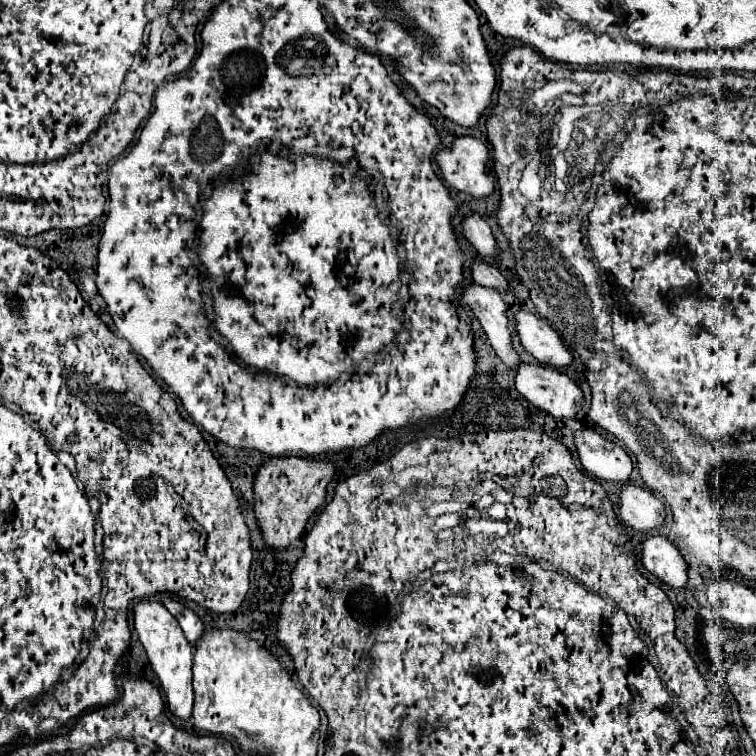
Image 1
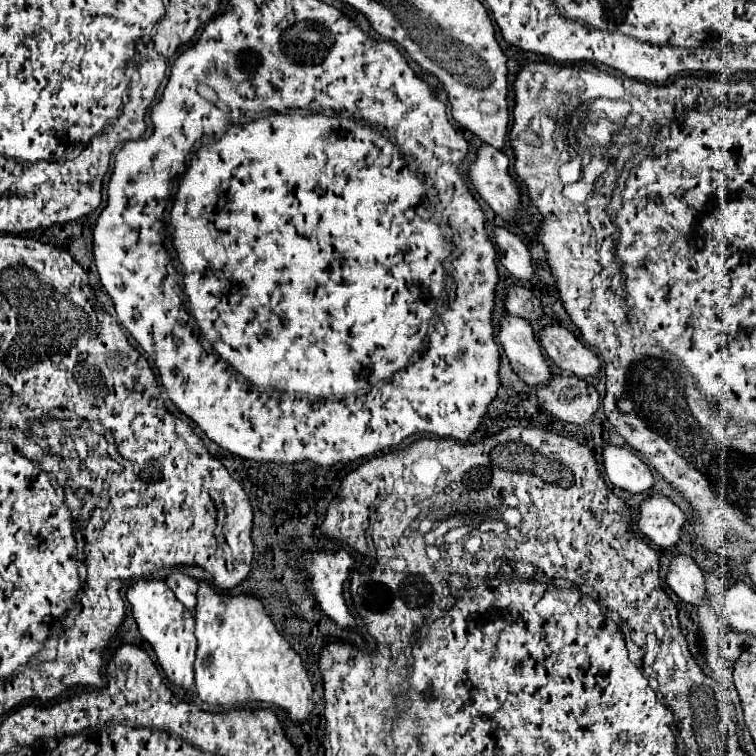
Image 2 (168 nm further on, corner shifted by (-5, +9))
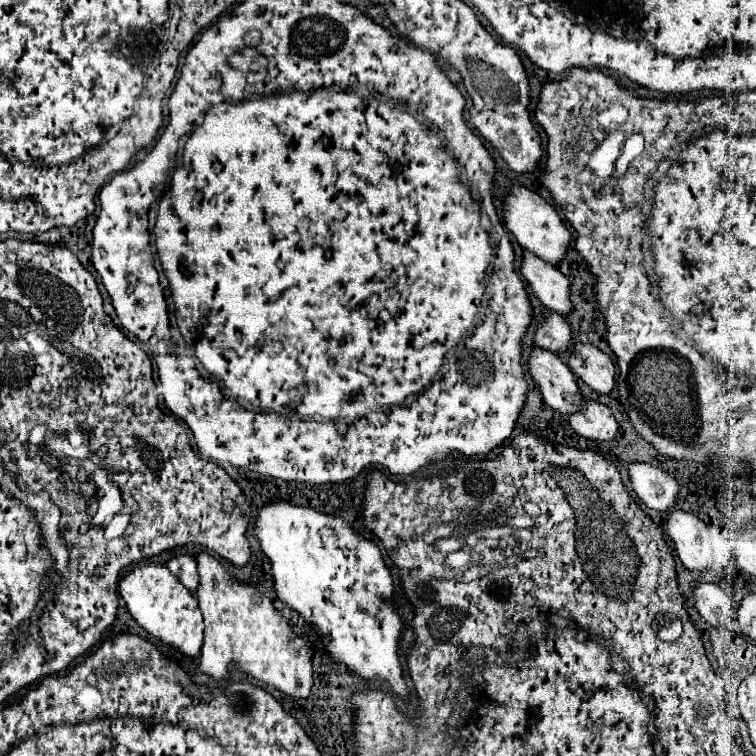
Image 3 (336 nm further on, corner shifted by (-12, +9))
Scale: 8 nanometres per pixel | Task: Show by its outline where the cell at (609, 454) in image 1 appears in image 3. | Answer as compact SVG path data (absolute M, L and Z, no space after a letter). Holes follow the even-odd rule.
M632 463L628 473L632 489L648 509L668 513L676 507L680 485L674 477L646 463Z

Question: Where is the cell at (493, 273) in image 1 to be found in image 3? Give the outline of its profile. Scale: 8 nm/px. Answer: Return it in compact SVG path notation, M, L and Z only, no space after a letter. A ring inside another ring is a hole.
M546 311L546 319L536 331L536 345L556 355L570 351L572 349L572 331L566 319L554 311Z

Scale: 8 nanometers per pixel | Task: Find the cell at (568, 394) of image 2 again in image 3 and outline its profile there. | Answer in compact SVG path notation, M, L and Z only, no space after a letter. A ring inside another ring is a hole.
M588 401L580 413L574 413L570 425L580 437L594 441L612 441L618 433L618 421L612 411L596 401Z

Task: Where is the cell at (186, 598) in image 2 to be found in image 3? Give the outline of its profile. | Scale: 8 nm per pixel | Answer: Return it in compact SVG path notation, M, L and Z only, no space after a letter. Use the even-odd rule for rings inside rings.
M176 555L168 561L168 569L182 581L182 585L190 591L196 591L198 585L198 569L196 559L190 555Z

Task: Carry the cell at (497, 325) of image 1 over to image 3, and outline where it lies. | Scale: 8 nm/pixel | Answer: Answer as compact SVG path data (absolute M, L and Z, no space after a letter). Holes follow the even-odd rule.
M534 347L528 367L530 367L530 375L540 385L544 401L554 411L562 413L566 419L570 417L570 413L582 411L584 397L580 393L580 387L570 367L564 365L558 359L558 355Z

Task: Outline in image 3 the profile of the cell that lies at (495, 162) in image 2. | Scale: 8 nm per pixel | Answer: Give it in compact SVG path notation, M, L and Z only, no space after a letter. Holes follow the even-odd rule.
M516 185L516 187L512 187L510 195L506 195L506 199L504 199L504 219L506 219L508 231L516 237L516 241L526 251L534 253L536 257L540 257L542 261L546 261L554 267L560 265L560 261L564 259L564 255L572 243L572 233L548 201L544 201L538 193Z

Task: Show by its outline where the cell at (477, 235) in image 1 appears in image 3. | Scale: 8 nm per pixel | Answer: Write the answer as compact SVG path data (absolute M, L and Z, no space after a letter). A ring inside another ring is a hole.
M524 251L520 271L546 309L552 309L562 317L568 317L572 313L574 307L570 303L570 281L556 267Z

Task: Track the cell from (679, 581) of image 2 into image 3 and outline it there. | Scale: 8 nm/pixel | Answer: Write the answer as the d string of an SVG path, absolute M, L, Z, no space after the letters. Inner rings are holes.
M702 583L694 591L696 609L712 627L728 627L734 617L734 601L714 583Z

